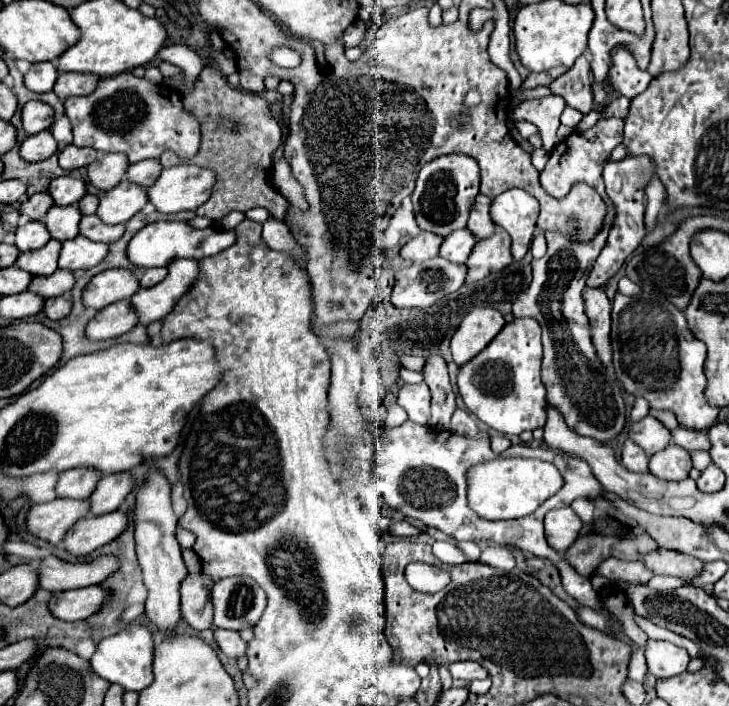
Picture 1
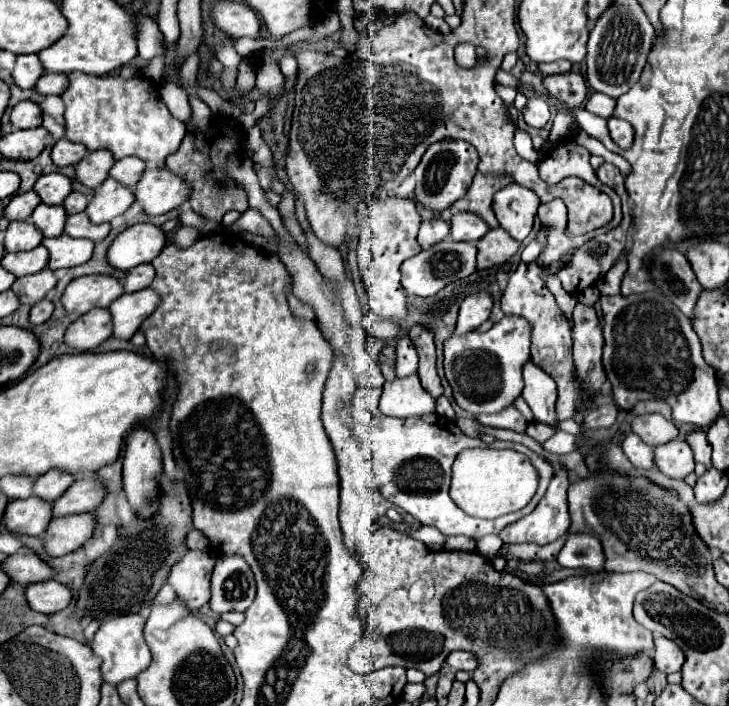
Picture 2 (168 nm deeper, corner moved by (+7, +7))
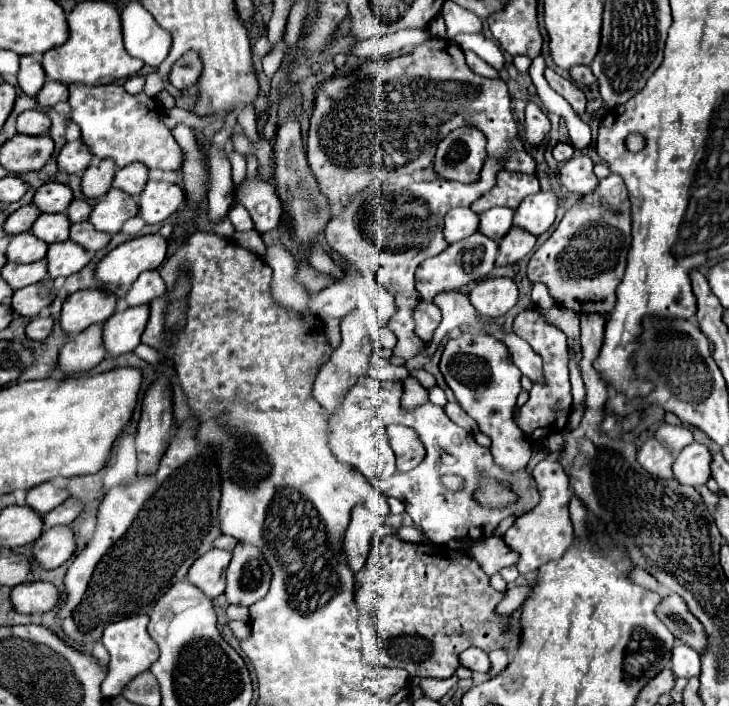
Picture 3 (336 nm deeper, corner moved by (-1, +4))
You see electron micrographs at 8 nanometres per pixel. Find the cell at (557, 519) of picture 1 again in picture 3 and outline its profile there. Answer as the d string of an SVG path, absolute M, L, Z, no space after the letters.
M546 458L536 464L534 468L534 480L540 494L540 502L526 514L522 514L502 536L506 546L514 552L518 552L518 562L514 564L520 574L534 572L544 562L550 562L552 558L560 558L564 548L570 546L574 538L574 528L568 516L568 502L570 502L570 484L564 468L556 458Z

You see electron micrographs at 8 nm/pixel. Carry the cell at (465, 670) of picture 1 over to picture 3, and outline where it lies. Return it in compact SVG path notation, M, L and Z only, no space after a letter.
M468 648L460 654L460 664L474 670L474 672L480 672L480 674L486 674L490 670L490 660L488 660L488 654L480 648Z

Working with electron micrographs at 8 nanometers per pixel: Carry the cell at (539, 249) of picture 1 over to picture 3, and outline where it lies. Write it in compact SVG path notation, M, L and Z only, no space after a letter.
M536 283L533 285L531 300L537 307L542 309L548 309L558 305L550 296L546 285L542 283Z

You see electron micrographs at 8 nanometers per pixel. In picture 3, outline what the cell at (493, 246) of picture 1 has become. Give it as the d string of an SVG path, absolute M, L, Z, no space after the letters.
M512 226L510 232L500 242L496 266L506 266L506 264L518 262L534 248L534 244L536 244L536 236L532 236L530 232L526 232L520 226Z

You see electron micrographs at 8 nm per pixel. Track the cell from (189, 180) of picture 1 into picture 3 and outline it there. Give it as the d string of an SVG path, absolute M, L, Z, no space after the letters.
M150 180L138 198L138 214L146 224L160 224L178 210L182 200L184 192L178 184Z

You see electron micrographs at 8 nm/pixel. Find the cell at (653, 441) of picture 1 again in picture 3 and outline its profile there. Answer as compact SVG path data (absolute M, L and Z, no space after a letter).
M662 424L656 432L656 438L670 450L670 452L680 452L688 444L694 442L694 436L690 428L686 426L672 426L672 424Z

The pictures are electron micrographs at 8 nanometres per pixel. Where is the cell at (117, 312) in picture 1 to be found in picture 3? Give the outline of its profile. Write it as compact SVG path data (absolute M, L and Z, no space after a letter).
M90 326L84 334L70 338L58 354L58 368L64 376L76 376L92 370L104 360L102 326Z

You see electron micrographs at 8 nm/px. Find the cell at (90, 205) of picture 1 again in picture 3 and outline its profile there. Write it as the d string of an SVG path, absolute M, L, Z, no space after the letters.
M74 200L74 202L68 206L66 216L68 216L68 220L70 220L72 224L76 224L76 222L88 220L90 212L92 212L92 206L90 206L86 200Z

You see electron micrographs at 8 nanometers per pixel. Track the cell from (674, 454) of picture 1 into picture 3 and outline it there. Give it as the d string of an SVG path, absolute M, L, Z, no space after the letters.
M704 444L686 446L674 462L674 478L686 486L704 486L712 478L710 450Z

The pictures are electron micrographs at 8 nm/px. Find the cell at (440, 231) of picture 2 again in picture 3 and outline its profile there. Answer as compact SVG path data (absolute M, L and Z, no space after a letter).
M452 208L446 214L446 224L444 224L444 238L448 238L450 244L474 234L478 230L480 218L476 212L470 208Z

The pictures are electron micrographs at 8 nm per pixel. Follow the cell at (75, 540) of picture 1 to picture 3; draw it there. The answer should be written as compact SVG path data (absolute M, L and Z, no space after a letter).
M54 526L46 528L40 538L34 540L32 554L44 570L54 570L74 554L74 546L72 530L68 526Z

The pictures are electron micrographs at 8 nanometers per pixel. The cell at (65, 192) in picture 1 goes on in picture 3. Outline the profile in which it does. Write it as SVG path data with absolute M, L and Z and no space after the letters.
M48 182L34 194L34 206L40 212L66 212L72 202L72 190L60 182Z

